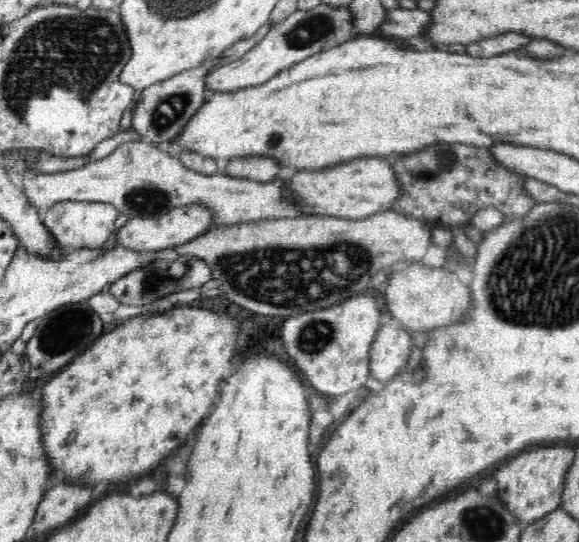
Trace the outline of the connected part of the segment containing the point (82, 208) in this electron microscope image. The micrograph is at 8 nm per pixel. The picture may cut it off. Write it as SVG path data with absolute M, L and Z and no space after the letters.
M64 200L64 202L58 202L58 204L54 205L41 221L62 250L102 247L108 236L112 234L114 221L120 214L114 206L103 202Z

